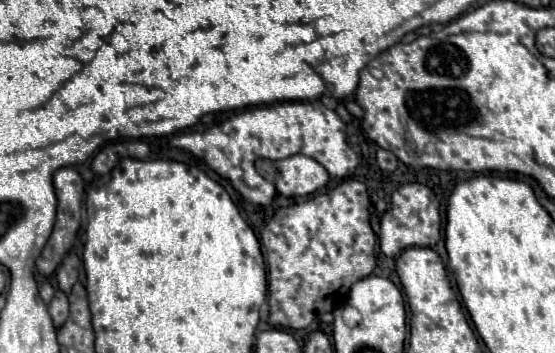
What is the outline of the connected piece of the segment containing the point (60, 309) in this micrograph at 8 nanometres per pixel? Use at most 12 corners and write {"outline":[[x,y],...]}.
{"outline":[[56,289],[48,311],[54,327],[68,319],[68,297]]}

